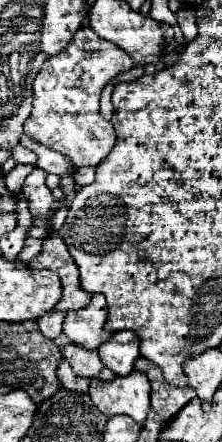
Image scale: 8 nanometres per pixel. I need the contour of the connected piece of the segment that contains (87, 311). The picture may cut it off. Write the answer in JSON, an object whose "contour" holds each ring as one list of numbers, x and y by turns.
{"contour":[[95,294,85,308,67,312,63,332,69,336,71,342,87,350,97,350,103,342,107,342,113,336,113,332,105,330,105,318,107,318,105,296]]}

